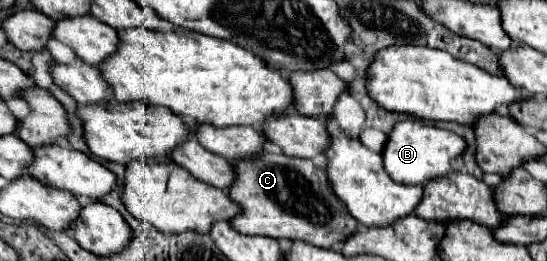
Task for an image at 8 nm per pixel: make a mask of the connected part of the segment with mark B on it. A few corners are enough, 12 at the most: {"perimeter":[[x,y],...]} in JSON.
{"perimeter":[[400,121],[384,145],[396,183],[450,173],[466,141],[422,121]]}

